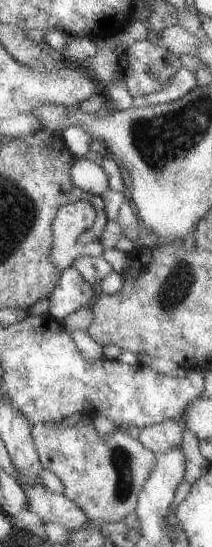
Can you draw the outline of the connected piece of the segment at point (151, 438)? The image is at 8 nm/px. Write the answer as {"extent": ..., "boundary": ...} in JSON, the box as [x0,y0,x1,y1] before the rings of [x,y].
{"extent":[137,416,185,454],"boundary":[[[181,416],[176,420],[166,419],[142,427],[137,439],[142,446],[149,448],[155,454],[160,454],[172,448],[176,449],[180,445],[181,432],[185,427]]]}

